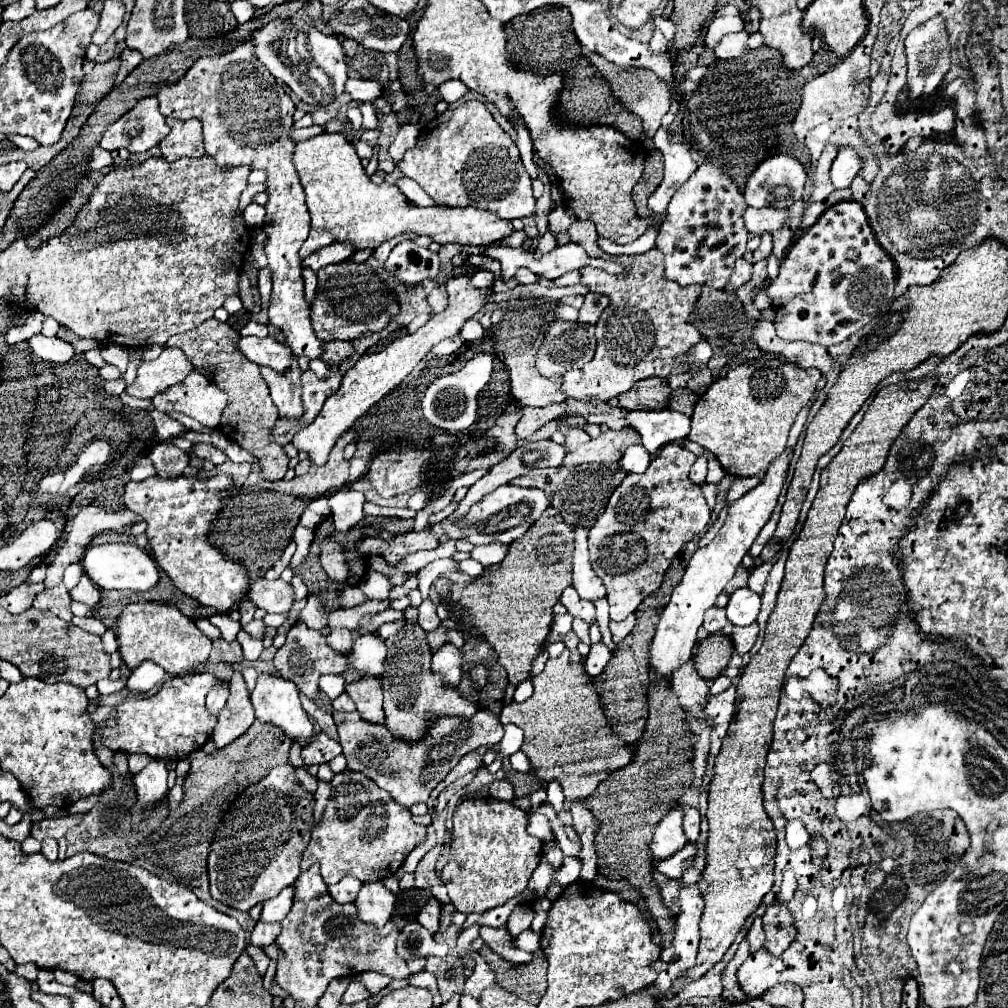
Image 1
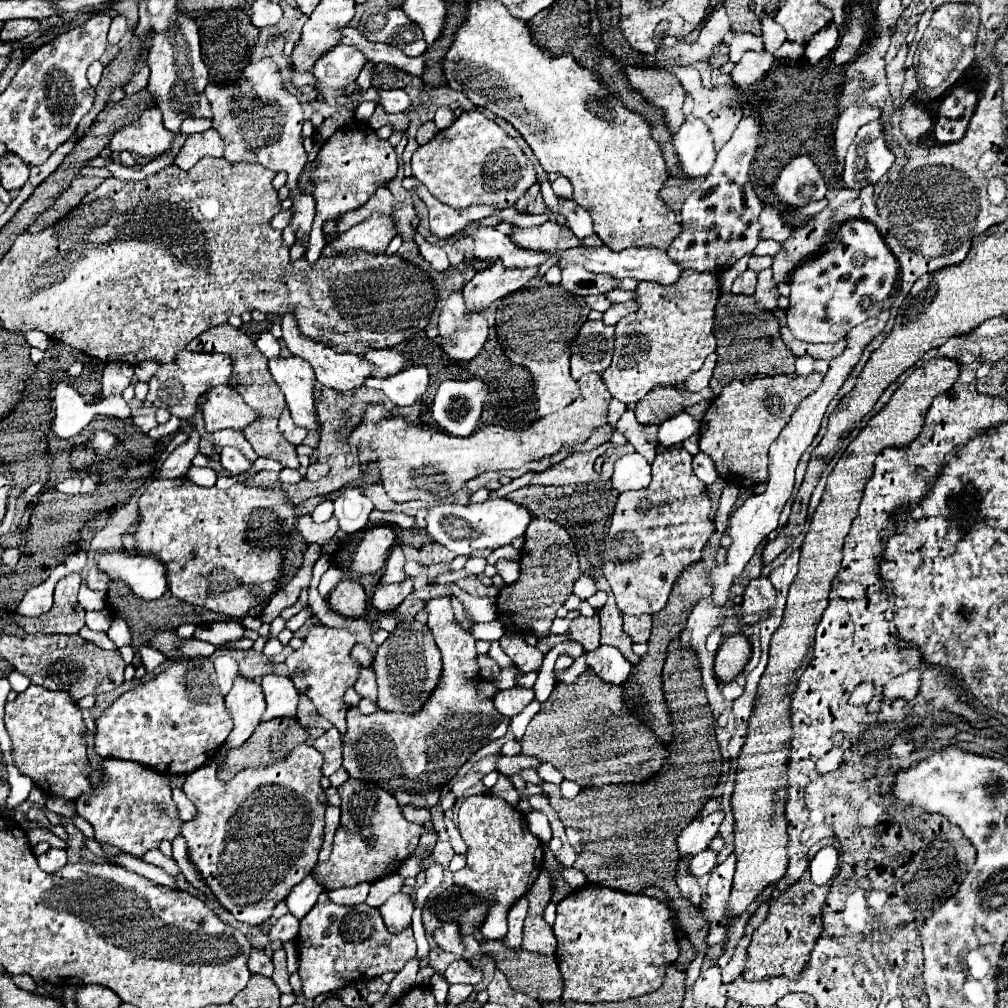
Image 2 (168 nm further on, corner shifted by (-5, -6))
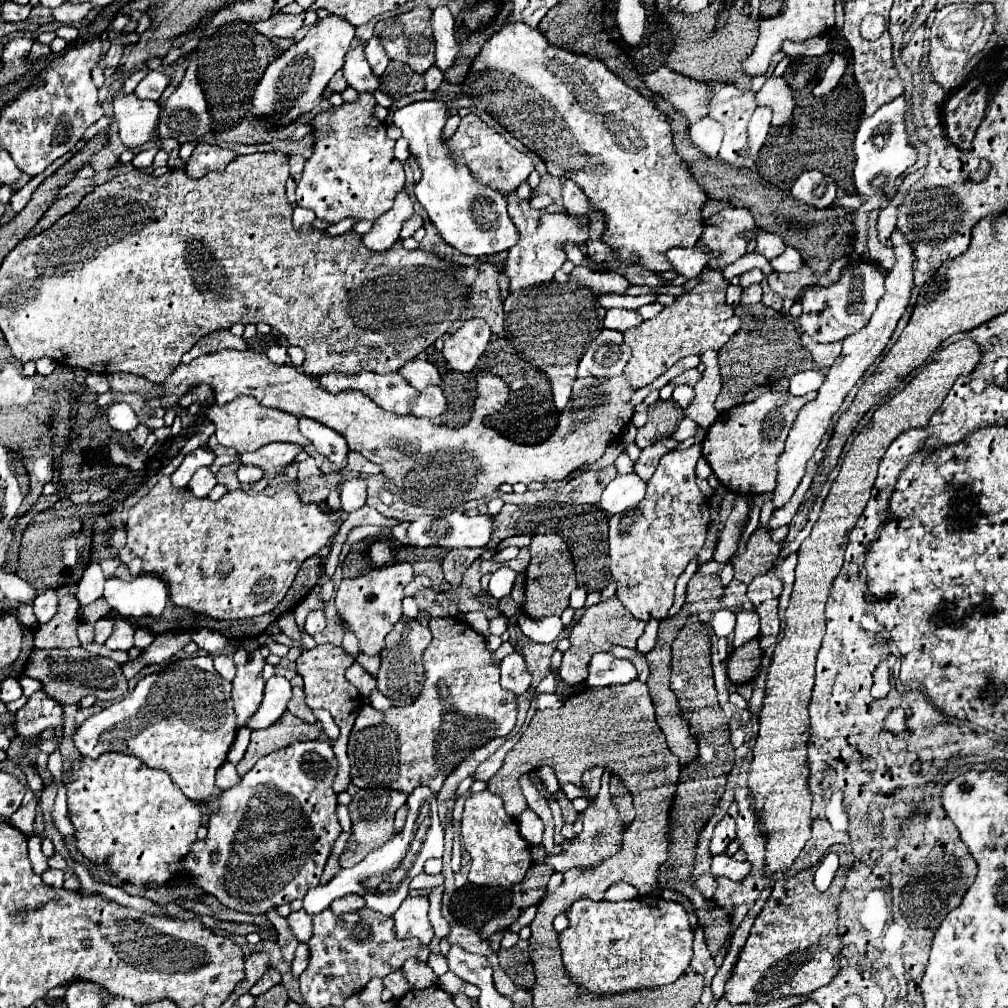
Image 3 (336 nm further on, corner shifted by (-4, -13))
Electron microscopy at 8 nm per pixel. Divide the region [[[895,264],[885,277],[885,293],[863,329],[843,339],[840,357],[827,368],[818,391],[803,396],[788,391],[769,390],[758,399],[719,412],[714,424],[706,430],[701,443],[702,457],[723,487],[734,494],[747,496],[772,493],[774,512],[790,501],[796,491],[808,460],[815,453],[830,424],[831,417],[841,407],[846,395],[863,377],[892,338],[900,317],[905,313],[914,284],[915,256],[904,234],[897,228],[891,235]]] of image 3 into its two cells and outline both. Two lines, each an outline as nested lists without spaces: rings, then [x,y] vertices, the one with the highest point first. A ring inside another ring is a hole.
[[[897,228],[892,232],[891,240],[891,247],[893,247],[896,257],[895,264],[887,271],[885,293],[878,301],[872,318],[868,320],[868,324],[863,329],[843,339],[842,353],[840,353],[840,357],[834,361],[832,366],[827,368],[827,374],[825,374],[822,386],[817,391],[816,399],[809,401],[800,409],[794,424],[788,432],[784,449],[776,463],[776,487],[771,492],[774,512],[784,508],[784,505],[792,498],[792,494],[794,494],[802,477],[804,477],[808,460],[815,453],[826,433],[831,417],[839,410],[848,392],[858,383],[865,371],[870,368],[875,359],[883,352],[883,349],[886,348],[887,343],[892,338],[892,332],[896,329],[896,324],[907,311],[906,307],[909,305],[908,300],[914,284],[913,262],[915,262],[915,256],[913,256],[911,244],[908,244],[904,234]]]
[[[769,390],[758,399],[719,412],[714,424],[706,430],[701,443],[702,457],[723,487],[734,494],[747,496],[772,492],[776,487],[776,463],[796,416],[806,403],[816,399],[817,391],[803,396],[788,391]]]

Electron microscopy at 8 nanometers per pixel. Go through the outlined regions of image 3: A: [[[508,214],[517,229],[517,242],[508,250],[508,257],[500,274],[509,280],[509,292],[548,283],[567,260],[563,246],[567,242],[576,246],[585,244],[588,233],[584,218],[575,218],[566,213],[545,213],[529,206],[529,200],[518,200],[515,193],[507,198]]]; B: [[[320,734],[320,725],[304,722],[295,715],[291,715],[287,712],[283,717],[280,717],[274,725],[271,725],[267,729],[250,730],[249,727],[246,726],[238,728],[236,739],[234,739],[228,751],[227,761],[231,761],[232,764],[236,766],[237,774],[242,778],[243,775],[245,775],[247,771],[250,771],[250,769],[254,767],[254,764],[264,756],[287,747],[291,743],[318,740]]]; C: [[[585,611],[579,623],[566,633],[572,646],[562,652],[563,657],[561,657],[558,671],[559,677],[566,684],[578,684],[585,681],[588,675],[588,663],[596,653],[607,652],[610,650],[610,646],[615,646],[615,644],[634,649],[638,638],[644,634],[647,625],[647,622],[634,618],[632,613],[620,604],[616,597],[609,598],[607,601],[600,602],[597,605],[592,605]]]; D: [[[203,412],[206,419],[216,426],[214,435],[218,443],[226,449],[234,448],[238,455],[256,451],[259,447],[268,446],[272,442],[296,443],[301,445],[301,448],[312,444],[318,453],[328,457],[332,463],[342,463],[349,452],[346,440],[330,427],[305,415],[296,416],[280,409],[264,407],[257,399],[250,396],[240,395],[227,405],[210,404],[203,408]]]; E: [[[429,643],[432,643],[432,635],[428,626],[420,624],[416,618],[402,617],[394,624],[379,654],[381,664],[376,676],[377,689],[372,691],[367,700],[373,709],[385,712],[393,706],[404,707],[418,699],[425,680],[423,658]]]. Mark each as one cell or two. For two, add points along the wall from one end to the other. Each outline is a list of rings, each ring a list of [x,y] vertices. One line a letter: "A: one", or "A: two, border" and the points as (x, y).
A: one
B: two, border (251, 730), (247, 747), (236, 765)
C: one
D: two, border (298, 416), (297, 426), (299, 432), (310, 443)
E: two, border (377, 687), (385, 696), (393, 705)

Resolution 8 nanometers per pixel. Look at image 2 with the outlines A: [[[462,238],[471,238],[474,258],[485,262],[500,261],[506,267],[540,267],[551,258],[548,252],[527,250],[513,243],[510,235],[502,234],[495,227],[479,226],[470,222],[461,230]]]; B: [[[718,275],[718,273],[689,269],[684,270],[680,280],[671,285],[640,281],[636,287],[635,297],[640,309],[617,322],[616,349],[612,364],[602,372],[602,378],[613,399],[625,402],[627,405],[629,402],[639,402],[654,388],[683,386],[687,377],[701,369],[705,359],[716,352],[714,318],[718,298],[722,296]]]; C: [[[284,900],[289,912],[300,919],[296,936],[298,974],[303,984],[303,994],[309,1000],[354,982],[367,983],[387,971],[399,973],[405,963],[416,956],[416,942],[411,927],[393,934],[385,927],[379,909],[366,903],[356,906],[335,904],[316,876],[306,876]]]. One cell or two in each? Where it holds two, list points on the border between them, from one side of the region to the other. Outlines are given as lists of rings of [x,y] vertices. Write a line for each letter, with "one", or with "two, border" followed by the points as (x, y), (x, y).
A: one
B: one
C: two, border (325, 891), (317, 897), (312, 908), (300, 919)

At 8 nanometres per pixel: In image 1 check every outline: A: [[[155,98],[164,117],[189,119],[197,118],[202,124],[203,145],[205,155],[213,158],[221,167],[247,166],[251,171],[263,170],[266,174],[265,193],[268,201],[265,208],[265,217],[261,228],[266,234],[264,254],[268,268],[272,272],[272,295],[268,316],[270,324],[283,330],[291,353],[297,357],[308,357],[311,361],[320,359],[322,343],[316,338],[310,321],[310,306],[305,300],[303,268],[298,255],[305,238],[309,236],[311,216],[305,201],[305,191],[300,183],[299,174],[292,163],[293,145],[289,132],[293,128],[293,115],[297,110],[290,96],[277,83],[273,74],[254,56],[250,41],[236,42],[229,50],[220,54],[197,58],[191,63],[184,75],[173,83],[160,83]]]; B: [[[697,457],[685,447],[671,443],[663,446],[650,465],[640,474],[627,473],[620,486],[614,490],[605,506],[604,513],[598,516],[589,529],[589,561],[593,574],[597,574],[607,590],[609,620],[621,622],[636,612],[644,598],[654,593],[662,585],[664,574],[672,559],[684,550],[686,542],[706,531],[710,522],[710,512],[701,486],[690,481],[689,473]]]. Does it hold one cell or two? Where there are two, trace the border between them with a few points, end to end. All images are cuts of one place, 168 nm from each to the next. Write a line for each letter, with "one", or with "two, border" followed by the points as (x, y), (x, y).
A: one
B: one

